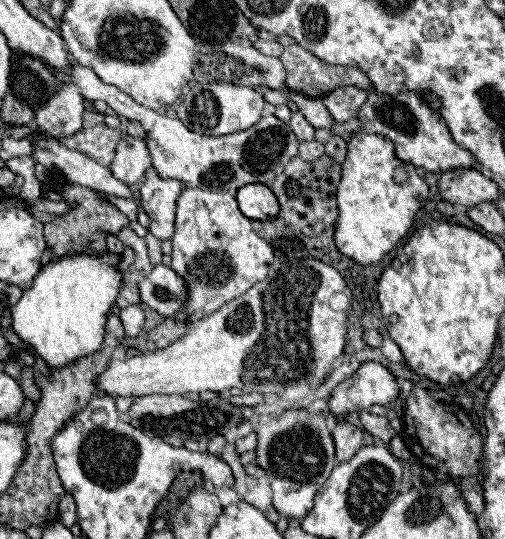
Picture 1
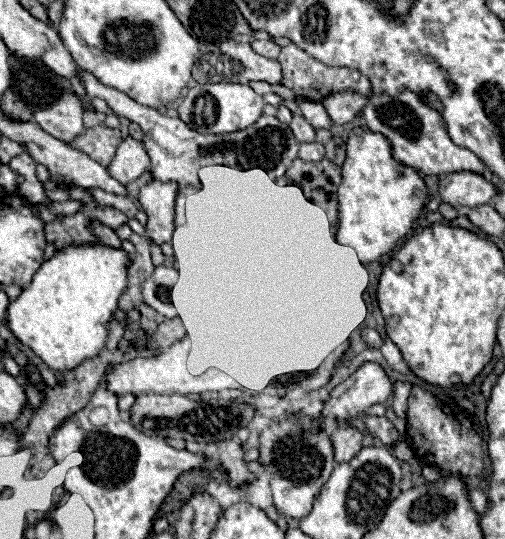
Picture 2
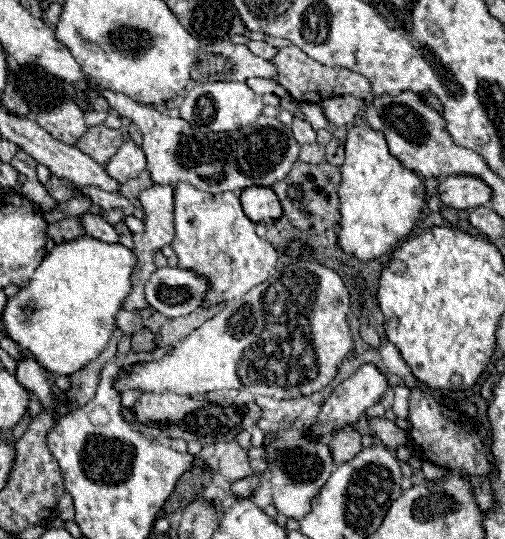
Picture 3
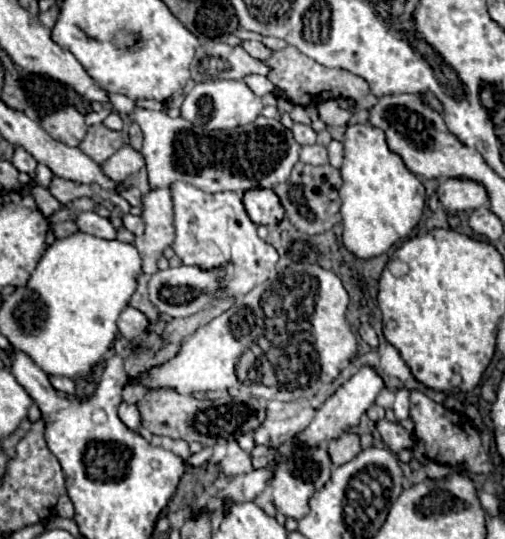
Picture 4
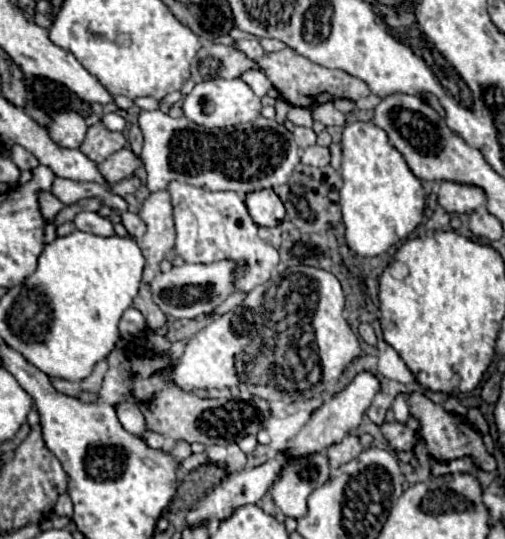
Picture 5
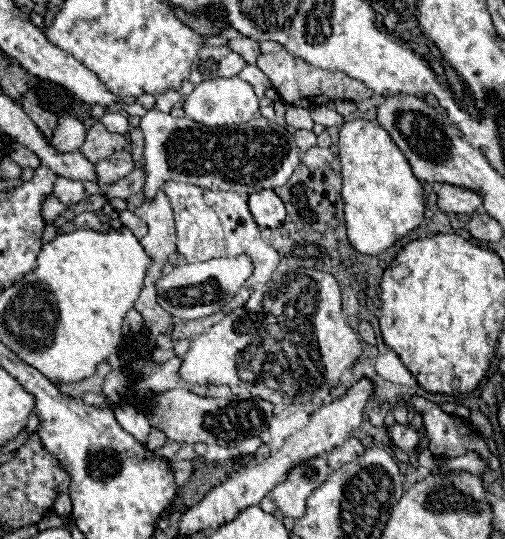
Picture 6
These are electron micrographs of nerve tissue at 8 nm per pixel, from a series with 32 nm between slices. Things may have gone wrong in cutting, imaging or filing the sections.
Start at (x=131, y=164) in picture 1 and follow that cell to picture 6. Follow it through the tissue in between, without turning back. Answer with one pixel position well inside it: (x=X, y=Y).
(x=108, y=172)

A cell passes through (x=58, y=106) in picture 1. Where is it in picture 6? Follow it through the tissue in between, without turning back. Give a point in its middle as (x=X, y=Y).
(x=70, y=136)

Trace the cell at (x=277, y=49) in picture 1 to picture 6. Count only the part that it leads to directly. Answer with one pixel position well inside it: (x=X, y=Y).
(x=249, y=50)

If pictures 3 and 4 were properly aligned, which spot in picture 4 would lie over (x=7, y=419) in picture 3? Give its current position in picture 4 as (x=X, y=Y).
(x=7, y=419)

